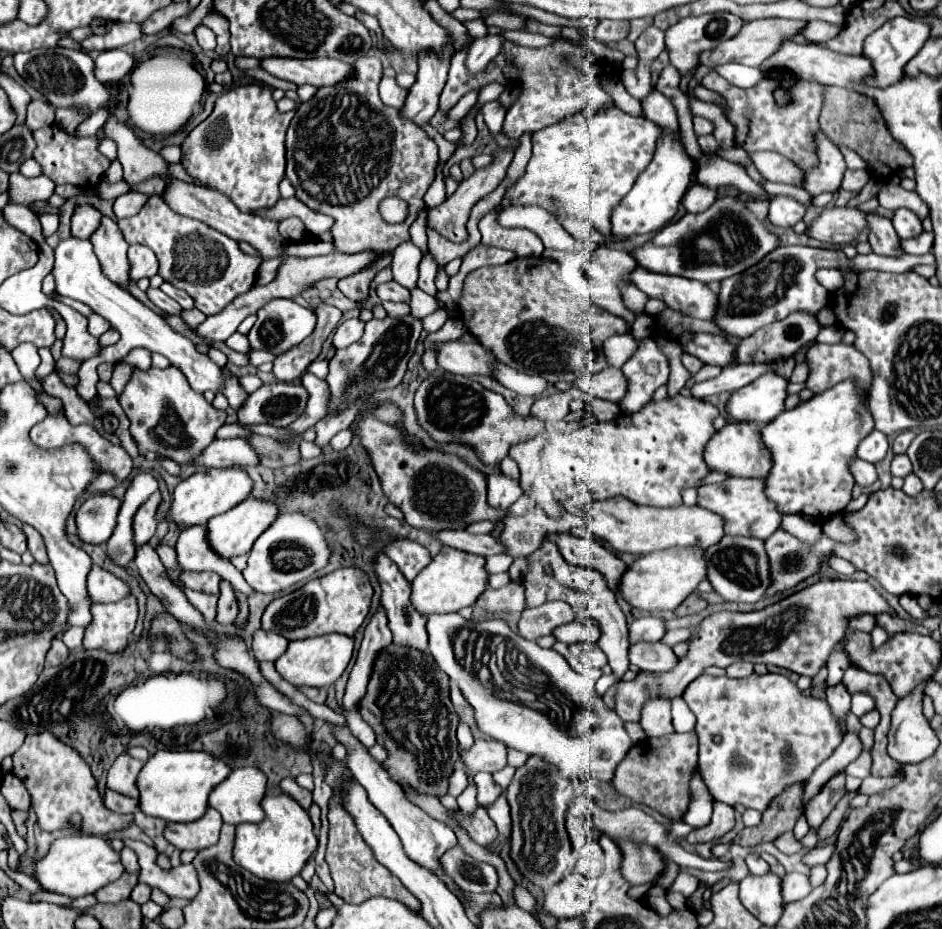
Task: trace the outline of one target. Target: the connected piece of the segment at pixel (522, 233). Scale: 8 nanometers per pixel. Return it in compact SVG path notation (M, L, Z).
M490 210L480 220L480 232L482 232L482 244L494 246L494 248L506 248L512 250L516 256L534 256L542 254L544 246L542 240L524 228L504 228L498 224L498 210Z

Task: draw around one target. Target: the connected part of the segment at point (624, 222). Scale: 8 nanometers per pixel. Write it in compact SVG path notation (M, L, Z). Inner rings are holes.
M662 128L652 162L638 176L632 190L612 210L612 218L610 218L612 220L612 232L622 234L622 236L634 236L634 234L654 232L654 230L662 228L676 214L678 204L680 204L684 192L688 190L692 170L694 170L694 160L686 152L680 132Z

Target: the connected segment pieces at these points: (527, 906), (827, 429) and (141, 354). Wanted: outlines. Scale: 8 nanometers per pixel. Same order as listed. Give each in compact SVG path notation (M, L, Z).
M516 886L516 888L514 888L514 898L516 898L516 904L518 904L522 910L534 912L534 904L536 904L536 900L532 898L532 894L530 894L530 892L526 892L524 888Z
M844 380L830 390L816 394L812 400L802 402L794 410L782 412L776 420L762 428L762 440L770 448L774 466L768 474L766 496L776 502L778 510L784 514L802 514L812 516L820 522L828 520L830 514L842 512L852 500L852 474L848 474L848 460L856 456L858 444L874 430L874 418L866 406L866 396L858 388L856 380Z
M134 348L122 362L140 370L148 370L151 367L151 352L145 348Z

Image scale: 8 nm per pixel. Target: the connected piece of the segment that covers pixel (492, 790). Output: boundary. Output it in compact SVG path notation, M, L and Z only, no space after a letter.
M488 772L474 774L474 782L476 782L476 788L478 788L478 802L480 804L492 804L504 792L504 788L500 788L494 782L492 774L488 774Z

